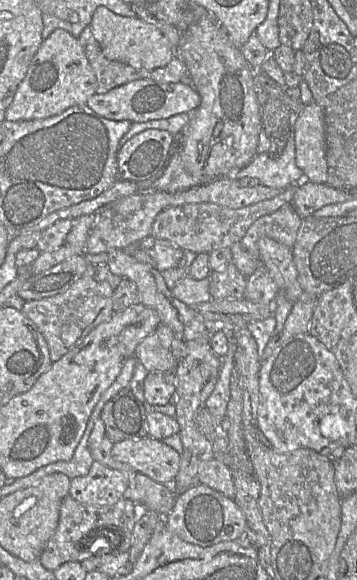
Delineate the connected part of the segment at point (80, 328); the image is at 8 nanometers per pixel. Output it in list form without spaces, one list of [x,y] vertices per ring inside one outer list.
[[[88,263],[82,277],[65,292],[24,303],[22,312],[43,335],[52,362],[56,362],[69,350],[78,346],[92,329],[107,321],[114,313],[112,304],[114,289],[107,281],[97,281],[94,273],[95,265]]]

